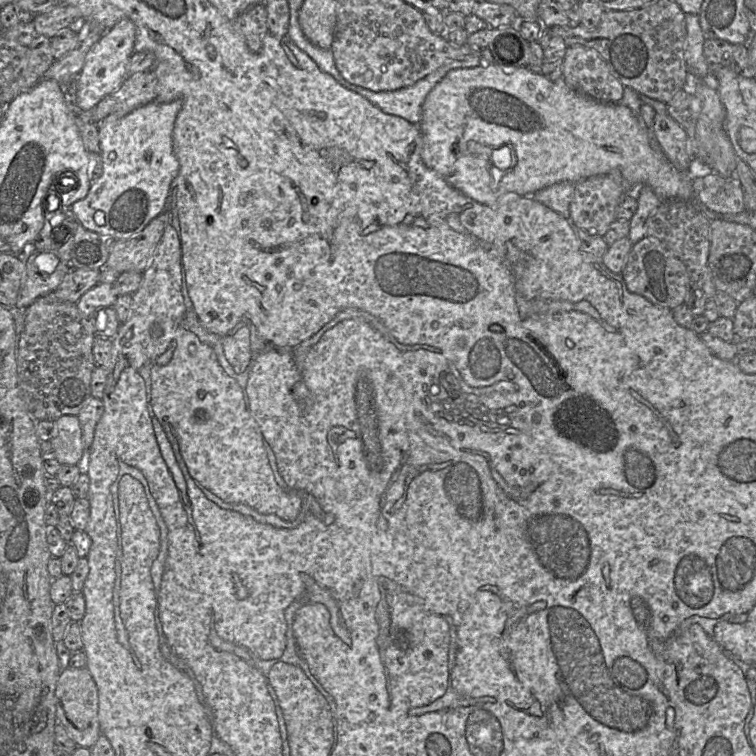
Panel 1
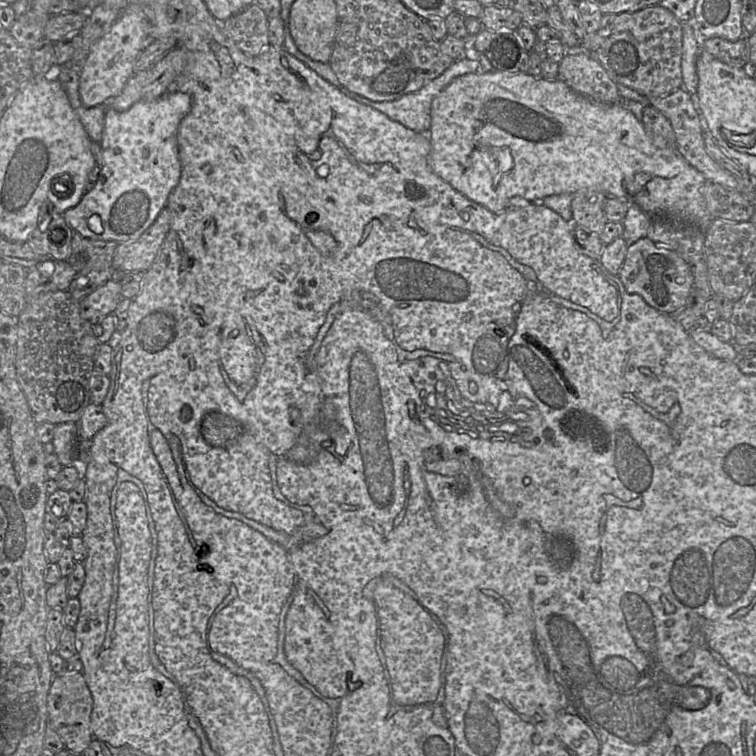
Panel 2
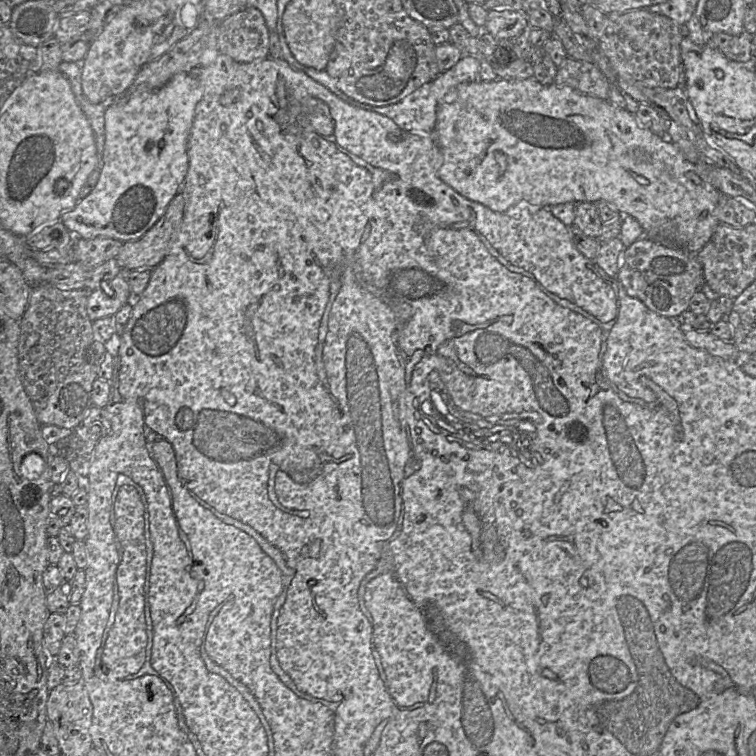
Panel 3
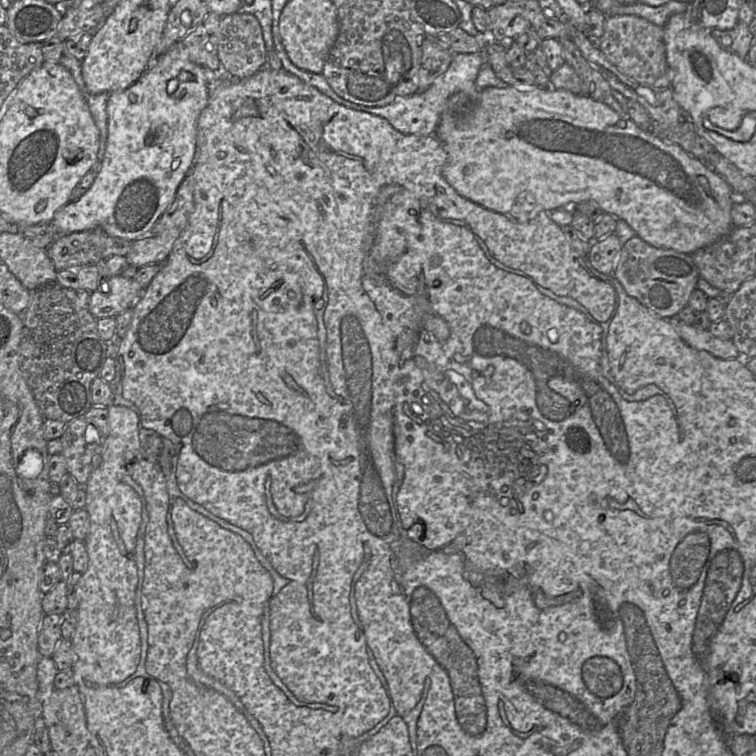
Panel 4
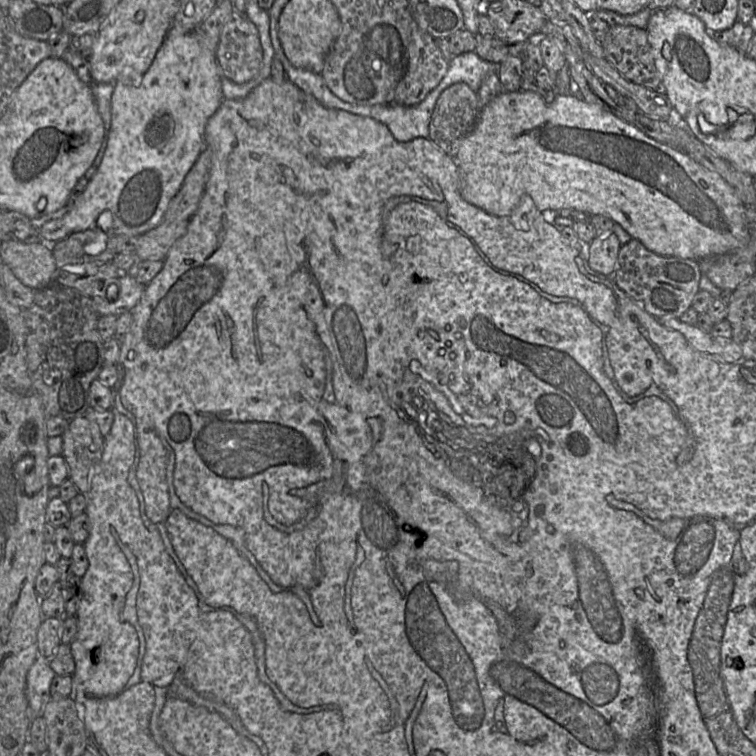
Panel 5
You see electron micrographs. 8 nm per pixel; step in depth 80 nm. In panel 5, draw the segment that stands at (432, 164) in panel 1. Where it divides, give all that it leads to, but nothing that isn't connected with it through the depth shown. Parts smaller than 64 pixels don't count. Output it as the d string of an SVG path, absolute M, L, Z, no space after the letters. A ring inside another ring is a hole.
M502 90L481 109L474 128L461 141L454 160L459 168L462 198L497 217L511 216L522 196L529 195L541 213L545 210L558 212L574 209L589 215L602 215L621 225L632 238L639 240L648 250L658 255L697 261L704 257L735 252L743 248L750 239L751 229L746 224L745 216L746 205L736 189L721 175L697 163L681 150L648 137L634 125L623 121L601 106L586 102L579 94L556 94L553 100L548 102L543 96L533 91L506 92Z

